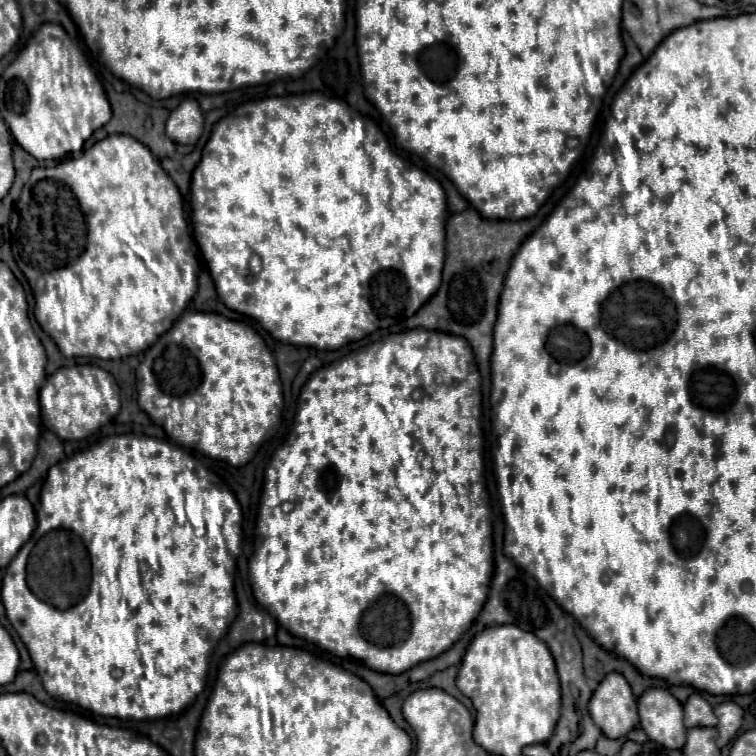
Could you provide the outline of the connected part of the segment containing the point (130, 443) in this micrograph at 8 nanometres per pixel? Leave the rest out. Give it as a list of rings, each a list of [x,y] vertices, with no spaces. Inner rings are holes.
[[[132,433],[104,437],[96,445],[50,467],[48,479],[44,483],[44,503],[40,493],[36,531],[14,557],[14,561],[8,565],[2,585],[2,603],[6,607],[8,621],[26,645],[34,669],[40,675],[44,689],[50,697],[54,697],[56,701],[74,703],[96,715],[144,721],[177,715],[200,695],[200,691],[206,685],[208,655],[218,645],[222,633],[236,617],[236,595],[232,575],[236,567],[234,563],[240,555],[242,509],[236,497],[232,497],[232,493],[228,493],[228,489],[224,489],[218,482],[218,477],[210,474],[197,458],[182,451],[180,447],[161,439]],[[112,669],[122,669],[122,677],[114,679]]]

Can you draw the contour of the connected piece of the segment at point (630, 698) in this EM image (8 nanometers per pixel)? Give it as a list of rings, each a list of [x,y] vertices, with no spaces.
[[[610,673],[602,679],[590,699],[590,715],[610,739],[624,737],[638,725],[636,699],[620,673]]]

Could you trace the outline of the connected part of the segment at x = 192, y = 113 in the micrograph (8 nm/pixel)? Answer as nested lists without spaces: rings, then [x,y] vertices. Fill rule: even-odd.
[[[184,99],[172,113],[166,123],[166,135],[180,145],[194,145],[204,127],[204,113],[200,111],[196,99]]]

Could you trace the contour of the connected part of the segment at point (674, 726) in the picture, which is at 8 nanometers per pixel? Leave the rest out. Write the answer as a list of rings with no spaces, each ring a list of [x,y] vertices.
[[[648,689],[638,699],[640,725],[650,741],[668,749],[682,749],[686,727],[682,723],[682,705],[666,689]]]

